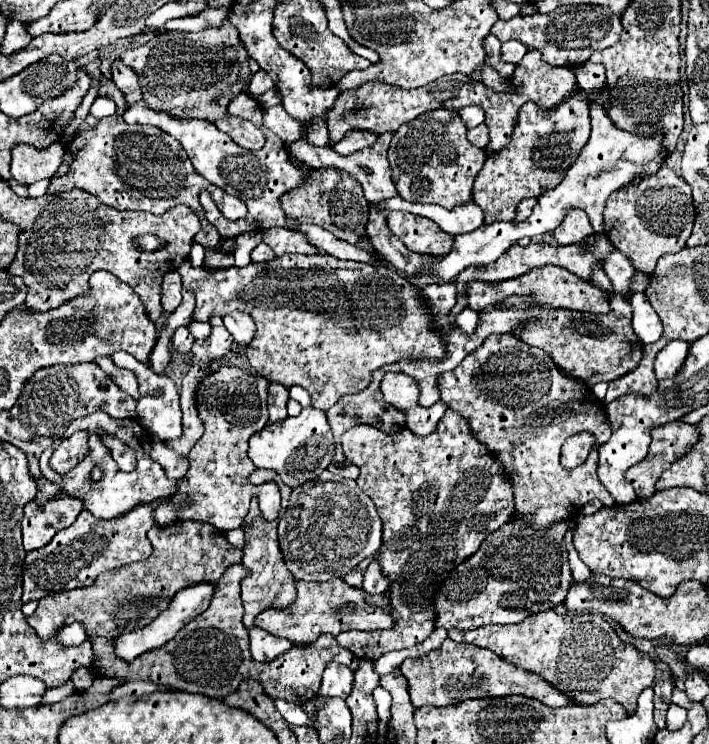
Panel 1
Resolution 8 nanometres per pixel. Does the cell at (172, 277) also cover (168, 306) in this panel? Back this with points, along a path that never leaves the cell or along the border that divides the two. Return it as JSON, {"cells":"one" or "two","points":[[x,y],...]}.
{"cells":"one","points":[[166,285]]}

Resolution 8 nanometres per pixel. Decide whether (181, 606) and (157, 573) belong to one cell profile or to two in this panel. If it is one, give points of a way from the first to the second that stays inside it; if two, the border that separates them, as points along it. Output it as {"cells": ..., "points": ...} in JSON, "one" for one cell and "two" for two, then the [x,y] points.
{"cells":"two","points":[[132,631],[151,624],[162,611],[167,609],[170,601],[174,599],[178,591],[183,591],[185,588],[198,583],[215,584]]}

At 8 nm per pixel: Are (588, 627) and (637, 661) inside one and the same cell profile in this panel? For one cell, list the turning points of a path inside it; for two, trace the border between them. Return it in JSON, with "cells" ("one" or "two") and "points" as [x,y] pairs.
{"cells":"one","points":[[600,663],[620,665]]}

